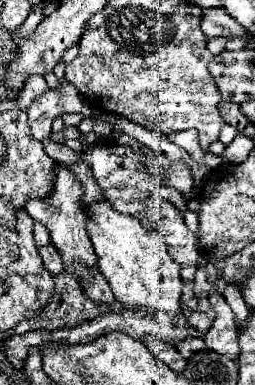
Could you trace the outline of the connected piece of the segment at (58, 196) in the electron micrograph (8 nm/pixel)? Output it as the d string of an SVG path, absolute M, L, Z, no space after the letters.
M56 162L54 164L54 188L48 196L44 198L28 198L24 208L26 212L42 222L48 232L50 232L50 238L52 238L52 244L58 248L58 252L62 254L62 260L64 260L64 270L68 270L70 274L74 274L74 268L72 268L72 262L74 260L80 260L82 264L90 266L90 268L96 268L96 254L92 250L92 244L90 244L90 238L86 236L86 222L84 222L84 208L82 208L82 196L84 196L84 186L82 182L74 176L74 172L62 164L62 162Z

